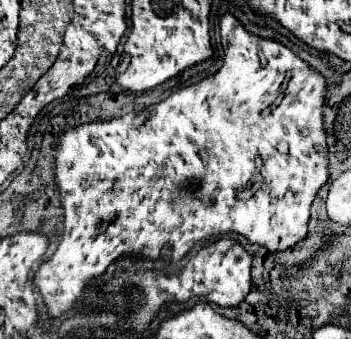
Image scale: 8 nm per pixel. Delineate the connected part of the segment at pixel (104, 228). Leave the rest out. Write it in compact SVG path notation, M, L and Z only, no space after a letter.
M220 26L220 30L222 30L222 36L232 36L232 38L226 42L226 48L224 48L224 52L226 52L226 56L224 56L224 66L222 66L214 76L206 78L204 82L198 82L198 84L194 84L194 86L190 86L190 88L182 88L182 90L174 92L170 98L162 100L160 104L154 104L154 106L152 106L152 110L148 110L148 118L146 118L146 122L144 122L142 126L138 126L138 128L136 128L136 126L134 126L136 116L128 114L128 116L124 116L124 118L114 118L114 120L108 120L108 122L90 122L90 124L82 124L82 126L78 126L78 128L70 128L70 130L66 130L66 132L60 136L58 146L54 148L54 152L56 152L56 184L60 186L60 192L62 192L62 208L64 208L64 234L62 234L62 240L60 240L58 250L54 252L54 256L52 256L48 262L44 262L44 264L40 266L40 270L38 270L38 274L36 274L36 280L34 280L34 284L38 286L38 290L40 290L42 298L44 298L46 306L48 306L48 314L50 314L50 316L60 316L62 312L70 310L70 308L74 306L76 298L80 298L80 294L82 294L82 290L84 290L84 284L86 284L86 282L90 282L92 278L96 278L96 276L102 276L102 274L106 272L106 268L110 266L110 262L114 262L118 256L122 256L122 254L126 254L126 252L142 254L142 256L144 256L144 258L148 258L148 260L166 258L168 262L180 262L196 242L206 240L206 238L210 238L210 236L218 236L218 234L228 234L228 232L242 234L242 236L246 236L246 238L248 238L248 242L252 242L252 244L260 244L260 246L266 246L270 252L282 252L282 250L288 250L288 248L292 248L298 240L302 240L302 238L306 236L306 226L308 226L308 218L310 218L310 206L312 206L312 200L316 198L318 190L320 190L320 188L326 184L326 180L328 180L328 146L326 146L324 124L322 124L322 122L324 122L324 120L322 120L322 108L324 108L326 82L324 82L324 78L322 78L316 70L312 70L308 64L304 64L302 60L298 60L298 58L294 56L294 64L292 64L292 60L290 60L290 82L288 82L288 86L286 86L286 94L284 94L282 102L280 102L278 106L274 106L276 96L278 96L278 90L280 90L280 86L276 86L276 94L274 94L274 96L272 96L272 94L270 94L270 96L268 96L268 94L260 94L260 100L262 100L262 102L252 102L252 104L250 104L250 94L254 94L254 90L252 90L252 92L248 92L248 90L246 90L246 86L248 86L248 84L252 84L254 74L260 70L260 56L258 56L258 54L260 54L260 48L262 48L262 40L260 40L260 38L256 38L256 36L250 36L248 32L244 32L244 34L228 34L228 26Z

